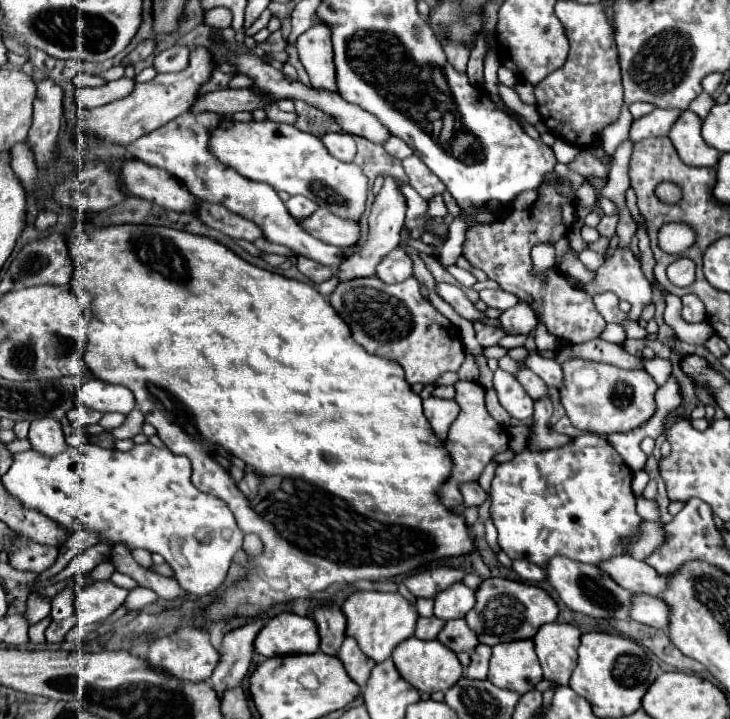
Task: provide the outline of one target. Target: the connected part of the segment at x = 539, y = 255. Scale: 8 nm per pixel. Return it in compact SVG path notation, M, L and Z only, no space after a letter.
M536 246L532 250L532 272L540 274L554 264L554 248L552 246Z

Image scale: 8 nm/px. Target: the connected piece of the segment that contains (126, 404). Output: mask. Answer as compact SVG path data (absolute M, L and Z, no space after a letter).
M102 380L84 382L78 390L78 404L102 414L106 412L128 414L136 406L130 390L122 386L114 386L114 384L104 384Z

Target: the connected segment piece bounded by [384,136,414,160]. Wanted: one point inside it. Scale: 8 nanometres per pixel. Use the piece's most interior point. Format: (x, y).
(395, 146)

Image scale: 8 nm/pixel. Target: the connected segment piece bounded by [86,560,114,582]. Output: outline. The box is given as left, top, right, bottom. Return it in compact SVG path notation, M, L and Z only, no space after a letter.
M104 560L93 571L91 571L86 578L93 582L100 580L108 580L110 574L114 572L114 566L110 564L110 560Z

